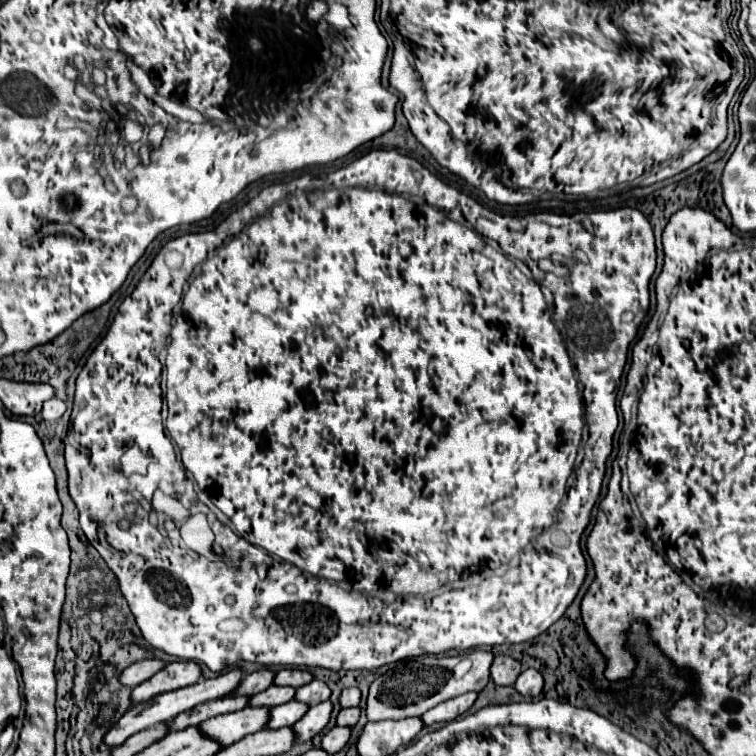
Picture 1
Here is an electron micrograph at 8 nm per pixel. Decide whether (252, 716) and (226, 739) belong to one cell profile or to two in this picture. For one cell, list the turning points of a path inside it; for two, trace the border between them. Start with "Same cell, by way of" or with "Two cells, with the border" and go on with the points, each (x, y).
Same cell, by way of (226, 733)

